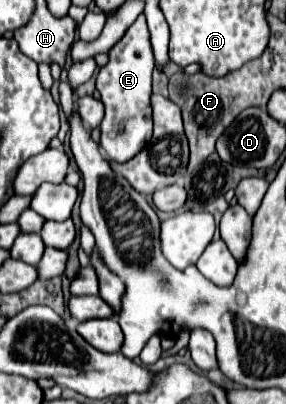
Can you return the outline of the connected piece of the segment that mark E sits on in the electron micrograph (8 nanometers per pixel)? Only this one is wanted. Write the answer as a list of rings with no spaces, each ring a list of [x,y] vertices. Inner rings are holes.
[[[145,16],[133,22],[125,36],[109,50],[109,62],[97,74],[97,90],[105,106],[101,122],[101,148],[115,162],[127,162],[145,148],[151,140],[151,74],[155,68],[155,56],[149,42],[149,30]]]

